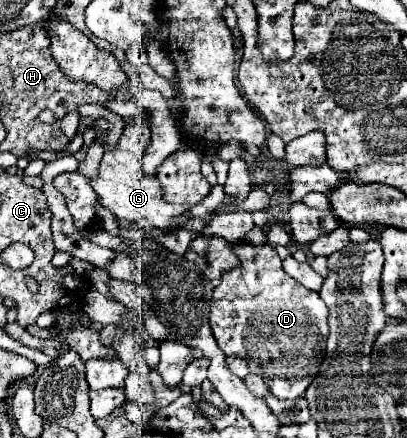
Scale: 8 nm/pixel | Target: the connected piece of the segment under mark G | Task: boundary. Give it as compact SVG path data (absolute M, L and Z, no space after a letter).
M128 124L120 136L120 142L116 148L106 148L104 158L100 162L100 174L96 180L90 180L92 188L96 190L100 204L110 208L110 212L116 218L128 220L128 222L142 222L146 220L152 228L162 230L164 234L172 234L178 228L182 228L188 218L184 218L182 224L178 224L174 218L188 214L190 206L178 206L164 200L160 182L156 176L146 176L142 170L142 156L146 148L150 146L150 128L148 124Z

